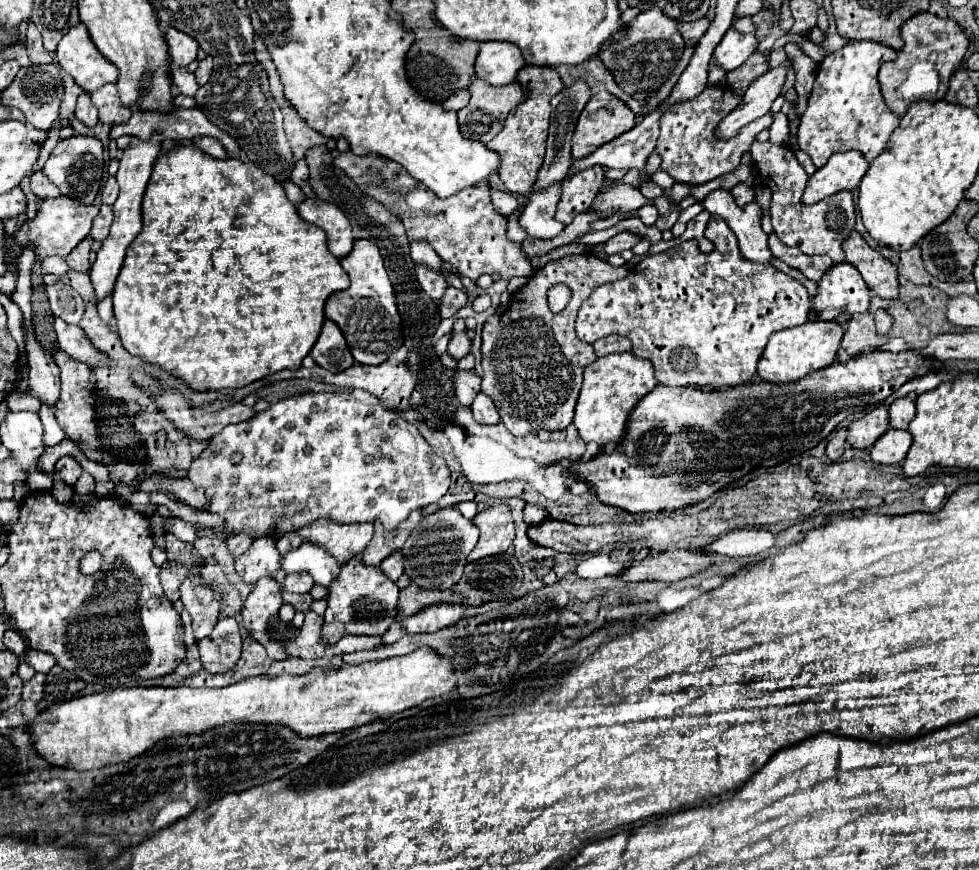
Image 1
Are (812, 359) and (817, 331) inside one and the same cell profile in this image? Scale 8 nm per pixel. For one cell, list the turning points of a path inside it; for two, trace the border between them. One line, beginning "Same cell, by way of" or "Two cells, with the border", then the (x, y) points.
Same cell, by way of (816, 347)

